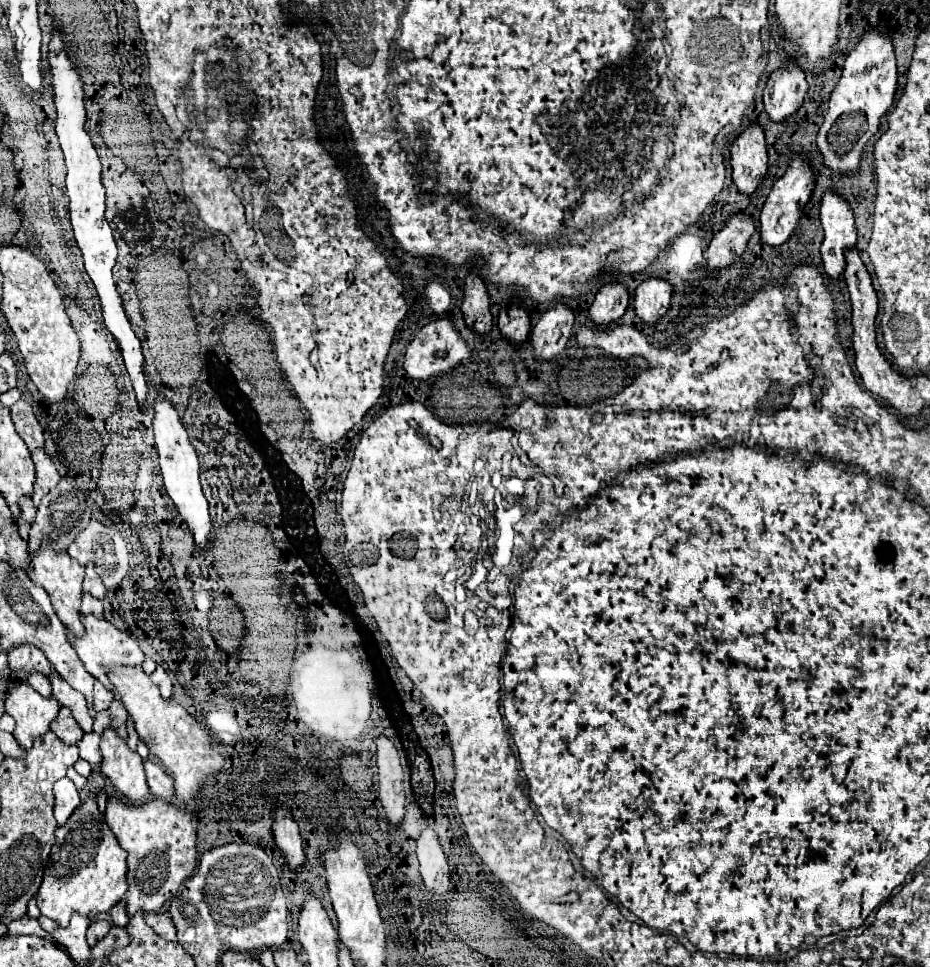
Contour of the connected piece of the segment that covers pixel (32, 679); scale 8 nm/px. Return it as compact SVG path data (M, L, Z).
M30 672L26 678L24 678L24 682L28 682L36 692L40 692L42 696L52 696L52 690L50 690L50 682L48 682L48 678L44 676L44 674L40 674L40 672Z

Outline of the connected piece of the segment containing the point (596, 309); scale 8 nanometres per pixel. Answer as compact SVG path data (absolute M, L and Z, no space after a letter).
M620 282L606 284L590 306L590 318L596 324L612 324L622 318L628 308L628 288Z

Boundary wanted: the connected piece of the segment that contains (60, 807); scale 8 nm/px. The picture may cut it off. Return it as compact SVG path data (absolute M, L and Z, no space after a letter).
M64 776L54 784L54 796L56 796L54 816L56 816L58 824L64 824L66 818L72 814L72 810L76 810L76 806L80 806L78 790L76 790L74 782Z

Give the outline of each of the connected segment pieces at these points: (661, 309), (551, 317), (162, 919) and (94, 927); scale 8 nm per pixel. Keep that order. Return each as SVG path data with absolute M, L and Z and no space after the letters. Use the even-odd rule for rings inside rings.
M662 278L644 280L634 294L636 316L648 324L658 322L670 308L670 294L672 294L670 282Z
M558 302L550 310L546 310L532 330L534 354L542 360L550 360L560 354L572 336L572 326L574 314L566 304Z
M160 912L160 914L144 914L144 922L164 940L176 940L176 930L174 930L174 922L170 920L168 914Z
M98 920L98 922L92 922L90 928L88 928L88 944L94 946L98 940L102 940L110 930L110 924L106 920Z

